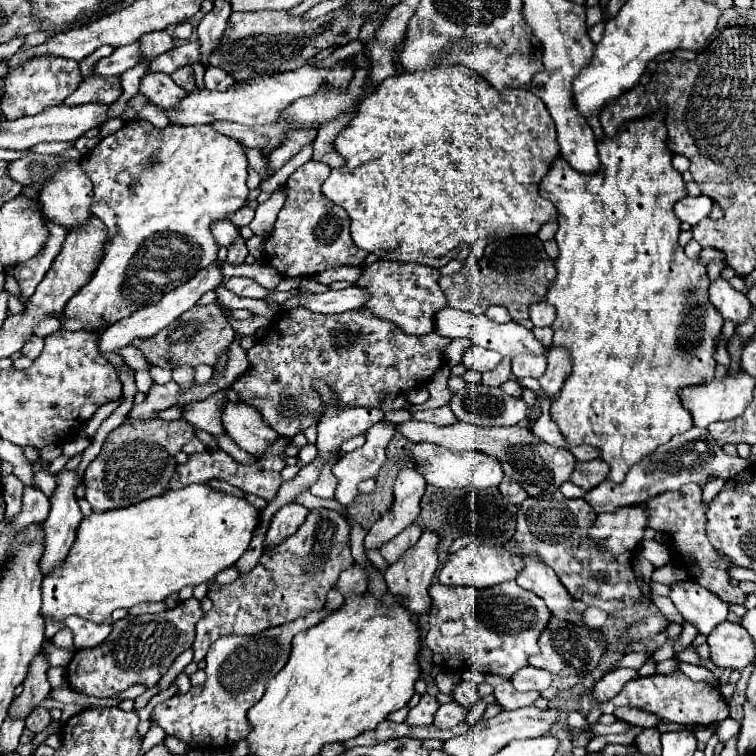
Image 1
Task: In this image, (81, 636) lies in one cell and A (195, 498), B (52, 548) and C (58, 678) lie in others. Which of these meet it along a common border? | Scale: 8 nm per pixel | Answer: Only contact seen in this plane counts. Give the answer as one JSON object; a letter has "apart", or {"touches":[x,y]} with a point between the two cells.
{"A":{"touches":[85,619]},"B":"apart","C":"apart"}

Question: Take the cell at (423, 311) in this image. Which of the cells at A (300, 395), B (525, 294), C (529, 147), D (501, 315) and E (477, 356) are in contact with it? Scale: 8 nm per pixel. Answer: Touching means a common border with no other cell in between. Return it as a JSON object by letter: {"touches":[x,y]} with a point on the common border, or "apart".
{"A":{"touches":[396,324]},"B":{"touches":[442,291]},"C":{"touches":[409,262]},"D":"apart","E":"apart"}

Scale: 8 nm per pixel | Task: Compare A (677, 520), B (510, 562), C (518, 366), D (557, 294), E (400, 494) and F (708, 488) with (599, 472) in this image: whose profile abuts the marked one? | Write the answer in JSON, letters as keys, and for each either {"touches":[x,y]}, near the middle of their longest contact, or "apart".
{"A":"apart","B":"apart","C":"apart","D":{"touches":[607,465]},"E":"apart","F":"apart"}

